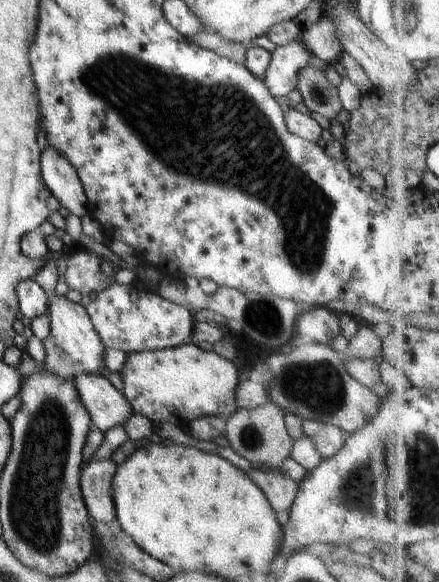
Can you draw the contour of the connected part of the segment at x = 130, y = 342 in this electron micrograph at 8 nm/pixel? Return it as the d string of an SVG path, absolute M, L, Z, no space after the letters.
M116 282L85 300L83 307L105 348L127 355L177 347L192 339L195 322L188 309L137 283L120 285Z

